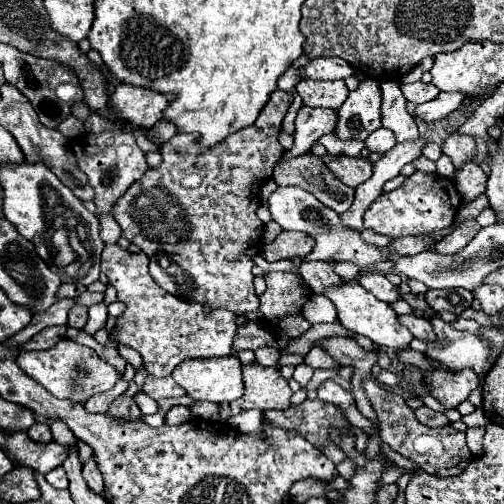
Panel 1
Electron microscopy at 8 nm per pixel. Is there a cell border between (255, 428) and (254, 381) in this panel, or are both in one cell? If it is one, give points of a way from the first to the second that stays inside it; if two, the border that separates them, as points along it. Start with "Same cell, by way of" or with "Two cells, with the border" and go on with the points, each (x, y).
Two cells, with the border (227, 422), (228, 419), (235, 417), (237, 414), (240, 414), (242, 413), (242, 411), (245, 410), (259, 409), (262, 410), (264, 413)

